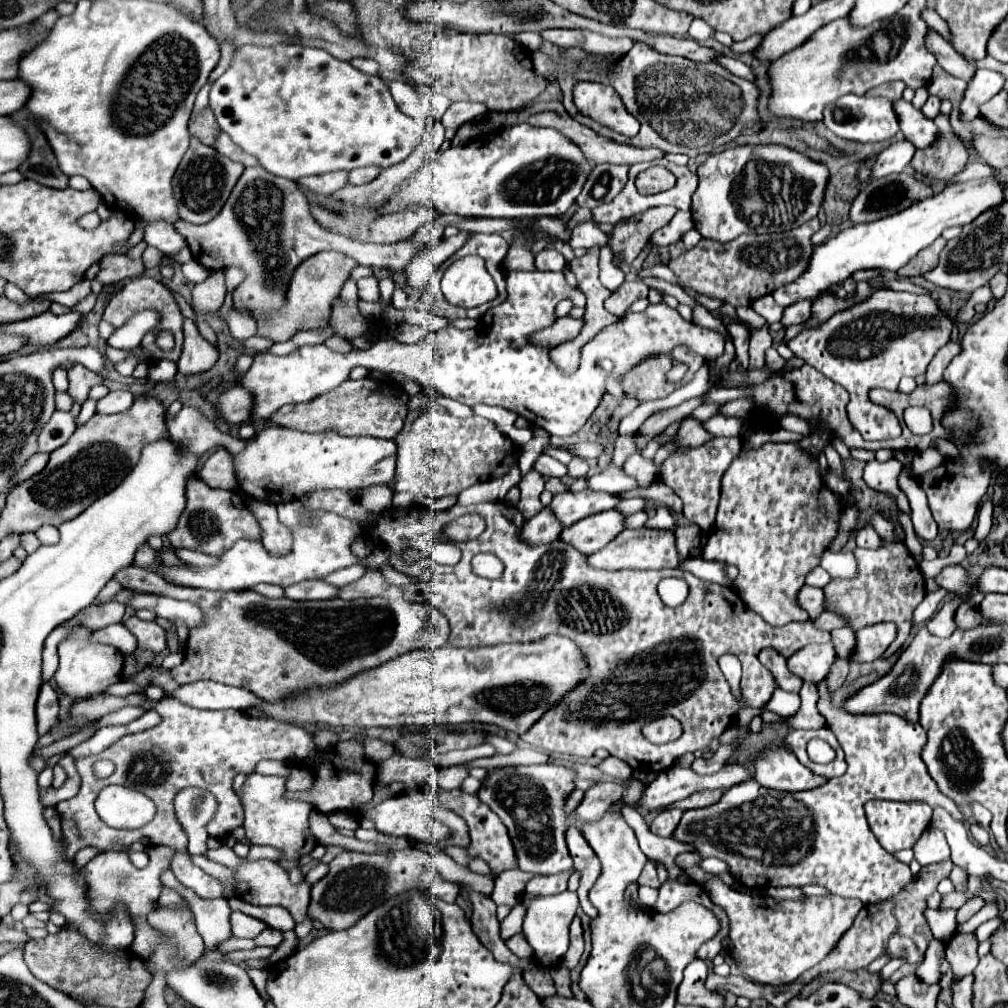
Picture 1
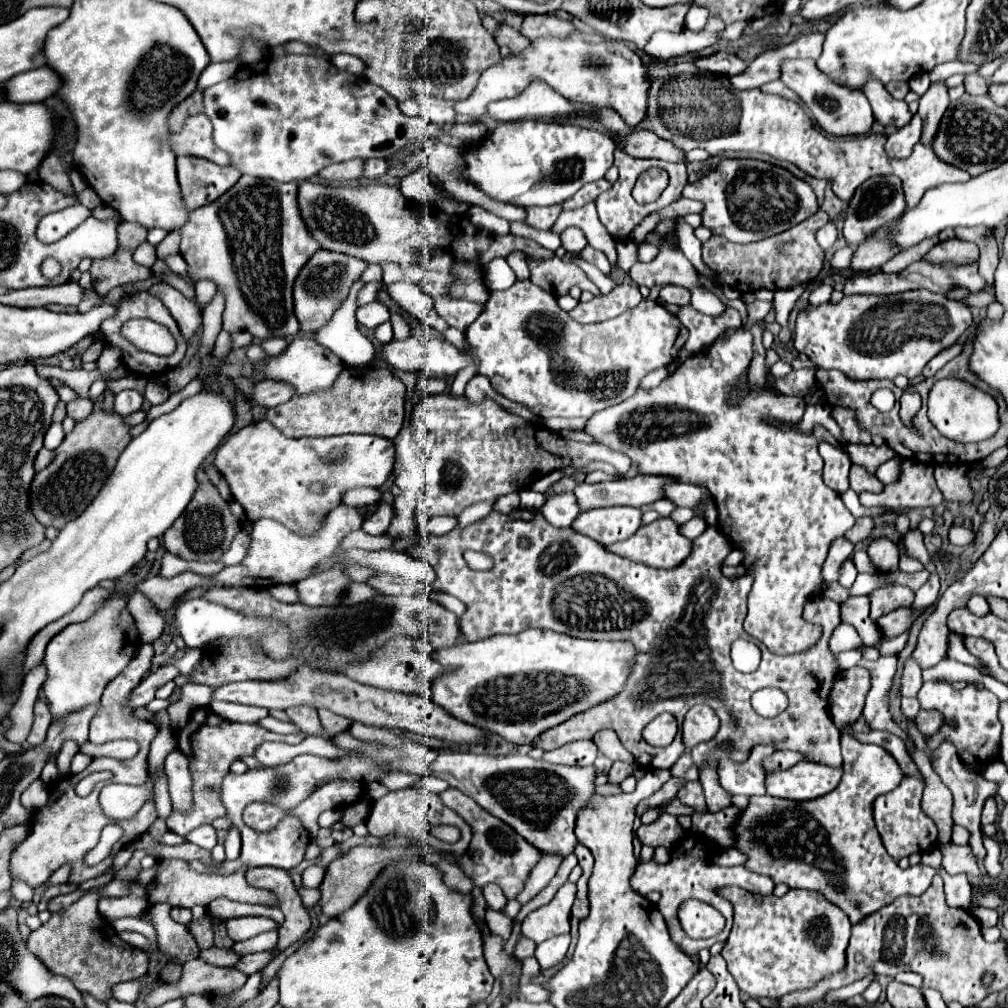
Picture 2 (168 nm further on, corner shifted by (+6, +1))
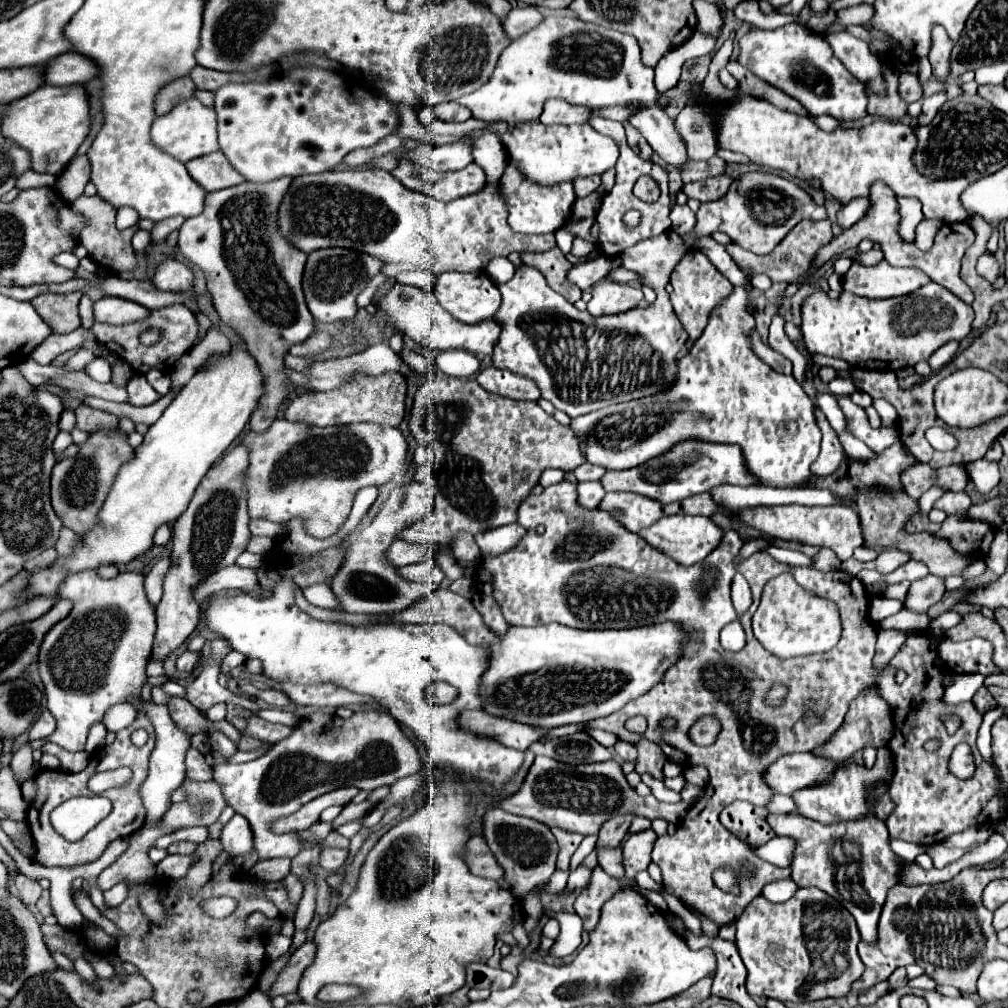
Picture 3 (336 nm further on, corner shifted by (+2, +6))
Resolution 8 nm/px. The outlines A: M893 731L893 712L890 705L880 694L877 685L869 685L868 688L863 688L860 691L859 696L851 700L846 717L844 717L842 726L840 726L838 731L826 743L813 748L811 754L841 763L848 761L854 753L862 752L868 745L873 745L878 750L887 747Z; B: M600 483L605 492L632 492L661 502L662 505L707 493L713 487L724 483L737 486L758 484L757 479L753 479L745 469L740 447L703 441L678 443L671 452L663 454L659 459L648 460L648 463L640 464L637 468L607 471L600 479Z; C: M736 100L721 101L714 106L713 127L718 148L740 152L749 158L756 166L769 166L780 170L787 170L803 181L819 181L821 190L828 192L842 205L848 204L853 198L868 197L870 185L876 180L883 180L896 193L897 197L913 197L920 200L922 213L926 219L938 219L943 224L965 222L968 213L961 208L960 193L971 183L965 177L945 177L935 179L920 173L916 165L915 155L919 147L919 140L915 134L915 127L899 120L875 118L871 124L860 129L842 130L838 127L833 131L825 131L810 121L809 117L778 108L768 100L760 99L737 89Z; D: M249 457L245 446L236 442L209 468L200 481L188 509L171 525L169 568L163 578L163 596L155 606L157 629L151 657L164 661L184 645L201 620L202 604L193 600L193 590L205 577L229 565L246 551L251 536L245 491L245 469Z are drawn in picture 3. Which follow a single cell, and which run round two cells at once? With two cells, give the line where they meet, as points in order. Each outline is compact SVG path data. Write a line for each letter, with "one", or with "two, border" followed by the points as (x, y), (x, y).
A: one
B: one
C: one
D: one

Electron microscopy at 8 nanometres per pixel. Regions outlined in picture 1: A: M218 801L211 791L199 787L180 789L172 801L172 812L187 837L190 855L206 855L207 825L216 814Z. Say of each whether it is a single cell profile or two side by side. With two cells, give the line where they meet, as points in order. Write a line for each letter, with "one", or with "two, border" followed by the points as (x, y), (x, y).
A: one

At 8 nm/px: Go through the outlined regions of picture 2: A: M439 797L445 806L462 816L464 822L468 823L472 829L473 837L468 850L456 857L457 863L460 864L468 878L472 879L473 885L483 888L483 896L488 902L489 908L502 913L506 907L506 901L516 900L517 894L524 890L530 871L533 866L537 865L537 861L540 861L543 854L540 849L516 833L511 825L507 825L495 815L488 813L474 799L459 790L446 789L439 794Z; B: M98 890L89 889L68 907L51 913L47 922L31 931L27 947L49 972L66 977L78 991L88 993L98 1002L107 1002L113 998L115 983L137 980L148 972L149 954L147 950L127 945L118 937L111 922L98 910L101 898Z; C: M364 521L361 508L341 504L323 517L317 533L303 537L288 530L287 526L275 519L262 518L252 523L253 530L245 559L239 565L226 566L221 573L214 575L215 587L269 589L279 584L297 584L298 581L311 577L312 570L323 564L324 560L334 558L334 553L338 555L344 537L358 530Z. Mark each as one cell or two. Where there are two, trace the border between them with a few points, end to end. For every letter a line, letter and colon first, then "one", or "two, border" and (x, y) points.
A: two, border (483, 888), (489, 883), (495, 883), (507, 899)
B: one
C: one

